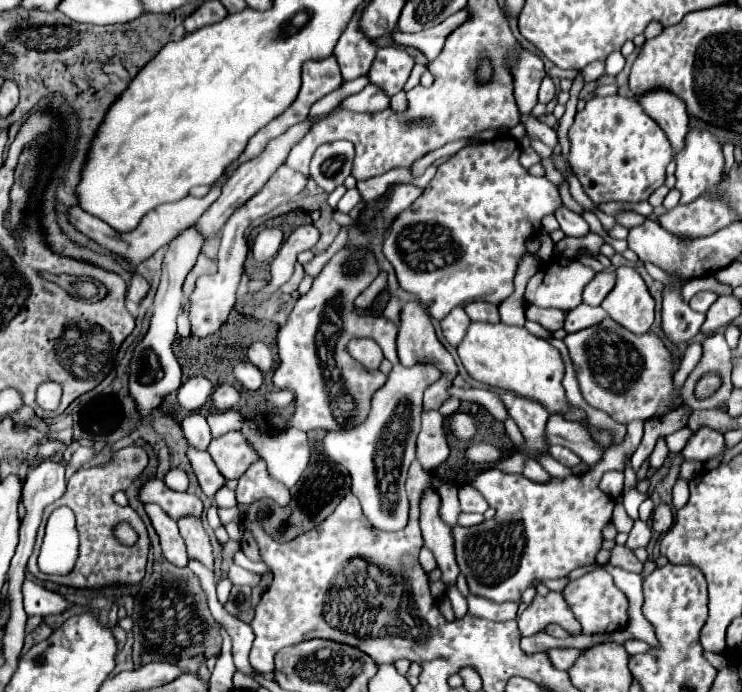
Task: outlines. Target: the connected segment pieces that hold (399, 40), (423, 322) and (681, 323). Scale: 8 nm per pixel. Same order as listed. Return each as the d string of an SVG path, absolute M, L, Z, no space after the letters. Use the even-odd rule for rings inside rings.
M461 10L453 16L449 16L445 22L441 22L439 26L435 28L429 28L429 30L423 30L423 32L417 32L417 34L403 34L403 32L393 32L393 42L399 44L399 46L411 46L411 48L417 48L425 54L425 58L431 62L437 58L437 54L441 52L443 48L443 42L447 38L447 34L453 32L453 28L457 28L459 24L463 24L467 18L467 12Z
M405 302L401 316L399 316L399 334L397 334L397 352L399 352L399 360L403 366L413 366L417 362L433 362L437 364L437 368L443 372L441 380L435 382L433 386L429 386L429 390L425 390L425 398L423 398L423 406L425 408L439 408L443 404L443 400L447 400L447 388L451 386L453 378L457 376L457 366L453 356L445 350L443 344L439 344L437 336L435 336L435 328L431 324L431 318L427 316L425 308L419 302Z
M665 288L663 294L663 332L665 336L679 344L689 342L699 330L705 320L705 314L693 312L681 298L679 290Z

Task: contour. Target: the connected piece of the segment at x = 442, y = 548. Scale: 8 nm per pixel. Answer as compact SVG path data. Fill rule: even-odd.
M427 490L421 498L421 530L425 546L433 552L437 568L441 570L441 582L447 586L457 582L459 568L453 554L453 538L451 526L441 522L437 516L439 510L439 496L435 490Z

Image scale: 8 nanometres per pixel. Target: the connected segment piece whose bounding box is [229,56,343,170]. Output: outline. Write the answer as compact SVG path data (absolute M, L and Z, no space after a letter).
M329 56L329 58L325 58L325 60L317 60L317 62L305 62L303 64L303 86L301 86L301 90L299 90L299 96L297 96L297 100L281 114L281 116L277 116L275 120L271 120L265 128L261 128L251 140L249 140L249 144L247 144L247 148L245 148L245 152L229 166L229 170L235 170L239 164L243 164L243 162L247 162L249 158L253 158L253 156L257 156L263 148L265 148L265 144L267 144L267 140L271 140L271 138L275 138L275 136L279 136L279 134L283 134L289 126L293 126L293 124L297 124L297 122L303 122L307 116L309 116L309 108L319 100L319 98L323 98L325 94L329 94L329 92L333 92L335 88L339 88L343 84L343 78L341 78L341 70L339 70L339 64L337 64L337 60L333 58L333 56Z

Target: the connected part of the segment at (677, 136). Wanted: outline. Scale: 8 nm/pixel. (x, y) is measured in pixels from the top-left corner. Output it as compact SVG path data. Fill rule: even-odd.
M657 88L645 96L639 96L639 104L667 134L673 150L679 152L689 130L689 114L685 102L679 96L673 96L667 88Z

